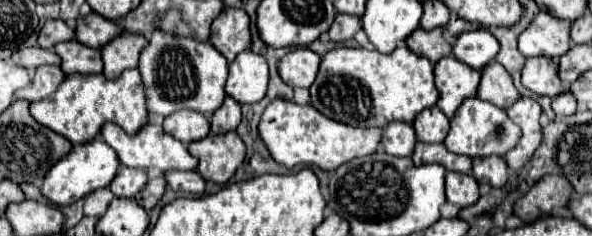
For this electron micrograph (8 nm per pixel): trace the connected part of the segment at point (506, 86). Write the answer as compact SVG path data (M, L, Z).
M490 62L490 66L482 70L482 80L480 80L476 98L492 102L494 106L506 108L506 106L512 106L520 98L520 94L514 88L514 82L506 72L506 68L502 68L498 62Z

